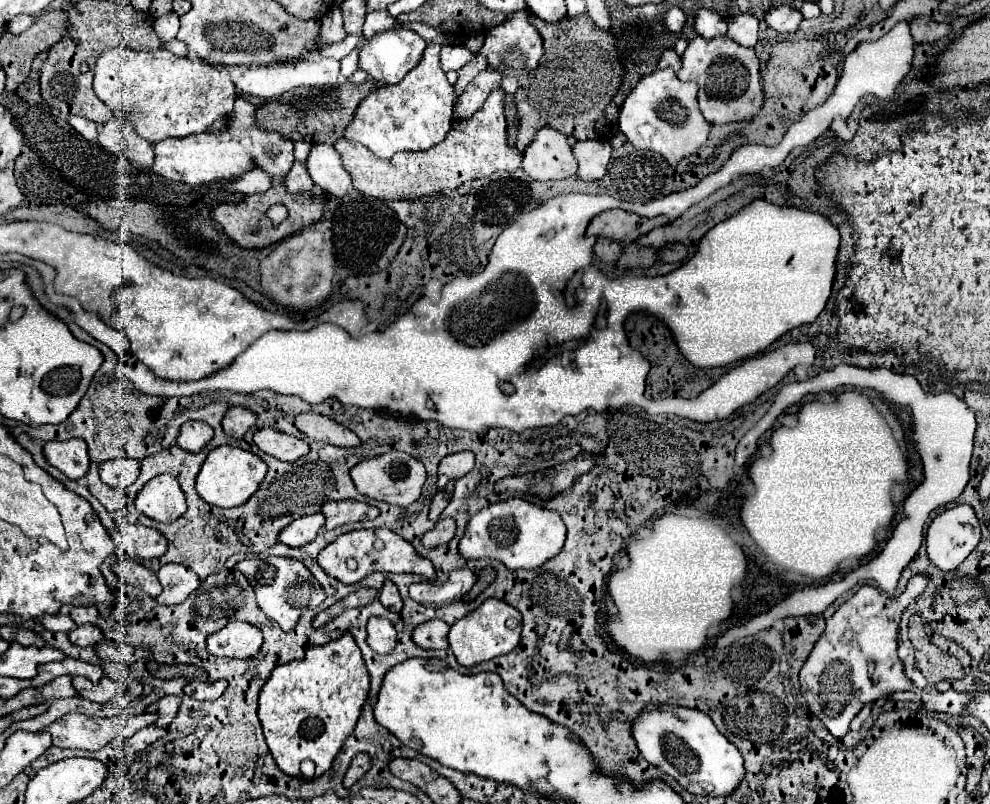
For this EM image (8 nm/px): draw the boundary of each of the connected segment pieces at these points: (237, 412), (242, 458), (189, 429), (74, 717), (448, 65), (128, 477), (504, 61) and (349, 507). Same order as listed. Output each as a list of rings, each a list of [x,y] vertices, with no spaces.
[[[233,406],[227,410],[223,418],[223,430],[231,438],[243,438],[249,428],[253,428],[257,422],[257,416],[241,406]]]
[[[219,446],[209,452],[201,466],[201,472],[197,476],[197,492],[207,504],[219,508],[235,508],[245,504],[253,496],[259,482],[265,478],[265,472],[267,464],[257,454],[239,450],[235,446]]]
[[[185,422],[177,436],[177,444],[183,450],[199,452],[213,438],[213,430],[205,422]]]
[[[65,714],[63,718],[55,720],[53,724],[47,726],[47,732],[53,736],[53,746],[57,748],[81,748],[81,750],[99,750],[103,748],[107,742],[111,742],[113,738],[129,738],[135,732],[139,732],[141,728],[153,724],[157,720],[157,714],[139,714],[139,716],[131,716],[131,718],[91,718],[85,714]]]
[[[445,44],[441,48],[441,68],[445,72],[449,70],[459,70],[461,66],[465,66],[467,62],[471,62],[471,58],[475,58],[477,54],[473,54],[469,48],[465,46],[451,46],[451,44]]]
[[[117,458],[117,460],[107,460],[99,466],[99,476],[105,484],[113,488],[129,488],[137,478],[139,478],[139,460],[133,458]]]
[[[527,8],[517,10],[505,22],[501,22],[499,26],[491,28],[485,34],[479,54],[483,54],[489,62],[489,66],[493,70],[501,72],[503,76],[523,76],[523,72],[529,72],[531,68],[535,68],[535,64],[543,56],[543,40],[537,32],[537,28],[529,22],[527,14],[529,14]]]
[[[343,500],[343,502],[327,502],[321,508],[323,516],[327,518],[325,528],[333,530],[337,526],[343,526],[347,522],[359,522],[359,520],[375,520],[379,516],[379,510],[375,506],[369,506],[367,502],[357,500]]]

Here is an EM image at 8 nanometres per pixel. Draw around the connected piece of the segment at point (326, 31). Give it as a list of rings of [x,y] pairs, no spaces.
[[[340,8],[330,9],[320,21],[322,23],[319,34],[321,46],[340,42],[346,37],[343,27],[343,15]]]

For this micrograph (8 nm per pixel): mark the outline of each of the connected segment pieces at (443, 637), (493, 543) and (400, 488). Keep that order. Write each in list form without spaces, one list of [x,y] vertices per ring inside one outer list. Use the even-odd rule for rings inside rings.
[[[429,620],[415,628],[413,642],[419,648],[429,648],[429,650],[449,648],[447,634],[449,634],[449,624],[445,624],[443,620]]]
[[[509,498],[505,502],[491,504],[469,520],[465,536],[459,540],[459,554],[465,560],[495,558],[503,562],[511,572],[519,568],[533,570],[561,552],[565,544],[565,534],[567,528],[559,514],[539,508],[521,498]]]
[[[389,452],[389,454],[369,458],[369,460],[355,464],[351,468],[351,478],[357,486],[357,492],[367,498],[383,500],[391,506],[409,506],[421,496],[421,488],[425,484],[427,472],[425,472],[425,466],[413,456],[405,452]]]

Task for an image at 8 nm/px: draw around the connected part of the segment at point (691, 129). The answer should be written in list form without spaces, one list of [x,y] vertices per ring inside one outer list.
[[[673,68],[655,70],[639,80],[639,84],[625,98],[619,114],[619,130],[635,148],[653,150],[675,166],[683,156],[689,156],[703,146],[709,136],[711,124],[699,110],[697,92],[699,86],[695,82],[681,82]]]

